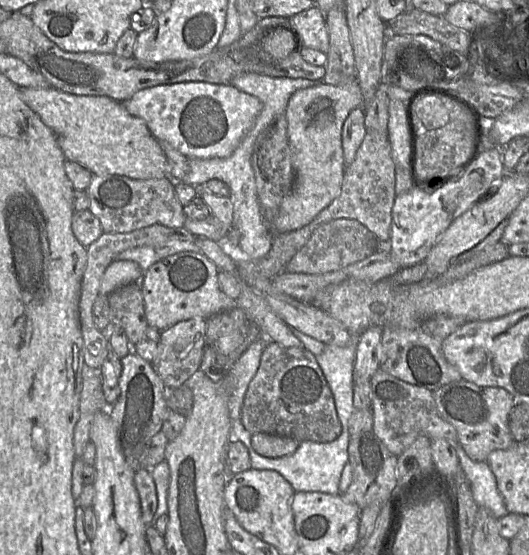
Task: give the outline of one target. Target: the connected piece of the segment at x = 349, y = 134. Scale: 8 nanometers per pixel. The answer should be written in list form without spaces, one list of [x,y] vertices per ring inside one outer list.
[[[362,106],[352,109],[344,120],[341,142],[345,167],[351,164],[366,134],[365,112]]]

